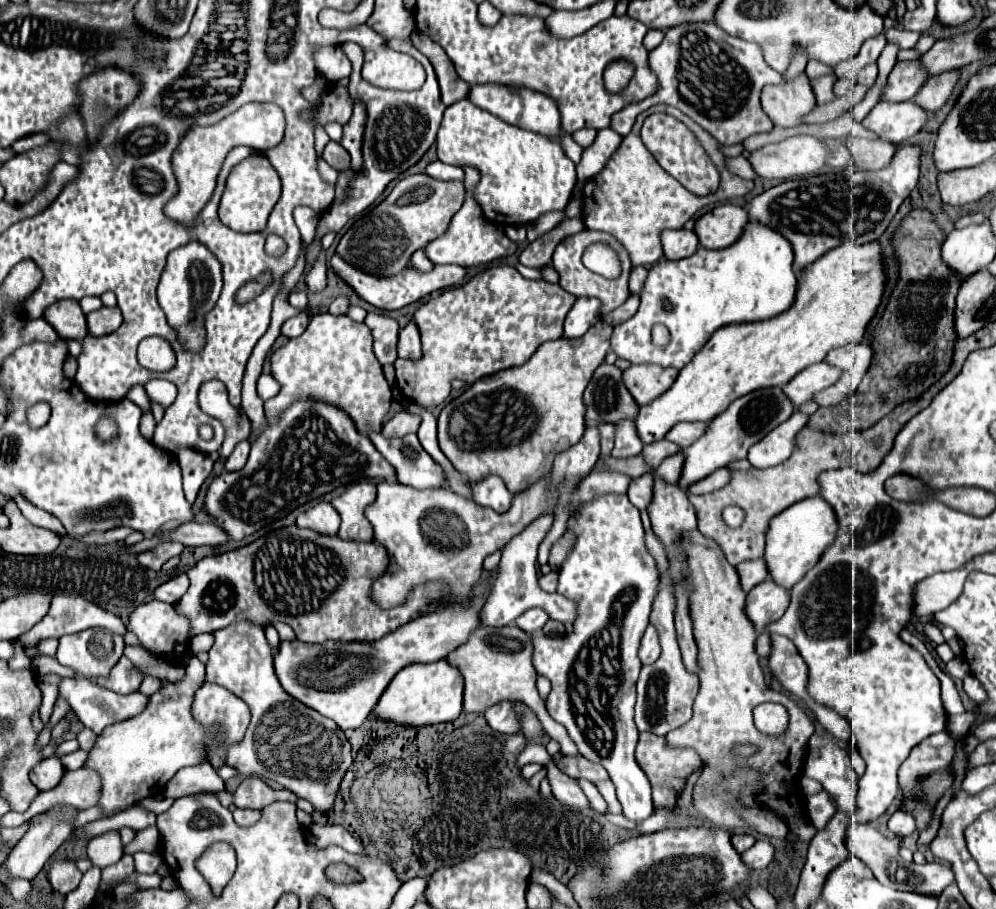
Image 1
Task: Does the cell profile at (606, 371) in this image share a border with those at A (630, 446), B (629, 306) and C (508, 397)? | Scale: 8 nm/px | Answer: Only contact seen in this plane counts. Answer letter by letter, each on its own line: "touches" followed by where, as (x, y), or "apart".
A: touches (624, 419)
B: apart
C: touches (583, 393)

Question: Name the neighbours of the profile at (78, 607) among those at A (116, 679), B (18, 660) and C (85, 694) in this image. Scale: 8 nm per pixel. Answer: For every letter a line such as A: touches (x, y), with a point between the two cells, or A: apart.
A: apart
B: touches (20, 643)
C: apart

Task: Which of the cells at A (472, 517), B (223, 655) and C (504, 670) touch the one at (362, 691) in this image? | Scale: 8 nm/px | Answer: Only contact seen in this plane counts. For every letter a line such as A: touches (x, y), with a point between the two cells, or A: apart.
A: touches (458, 605)
B: touches (298, 699)
C: touches (464, 642)

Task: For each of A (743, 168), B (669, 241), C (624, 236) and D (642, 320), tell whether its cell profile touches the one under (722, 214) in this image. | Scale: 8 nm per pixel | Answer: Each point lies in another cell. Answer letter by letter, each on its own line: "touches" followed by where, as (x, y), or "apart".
A: apart
B: touches (697, 238)
C: touches (722, 202)
D: touches (729, 245)

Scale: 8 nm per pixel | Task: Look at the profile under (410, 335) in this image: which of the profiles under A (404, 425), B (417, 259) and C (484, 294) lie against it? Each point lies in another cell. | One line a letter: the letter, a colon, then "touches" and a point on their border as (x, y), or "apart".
A: apart
B: apart
C: touches (421, 345)

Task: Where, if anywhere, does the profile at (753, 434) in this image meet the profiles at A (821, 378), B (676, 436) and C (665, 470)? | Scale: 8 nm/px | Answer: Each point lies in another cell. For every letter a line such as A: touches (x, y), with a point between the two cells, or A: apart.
A: touches (787, 396)
B: touches (697, 439)
C: touches (682, 466)

